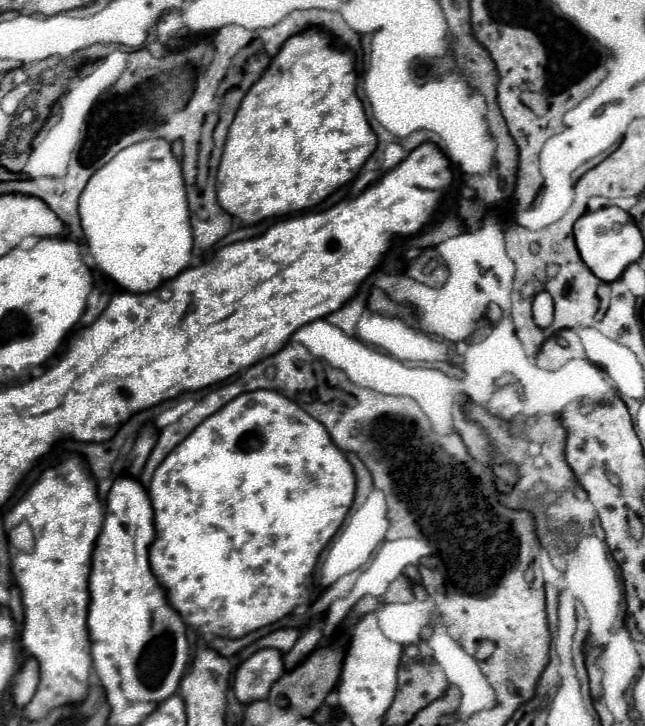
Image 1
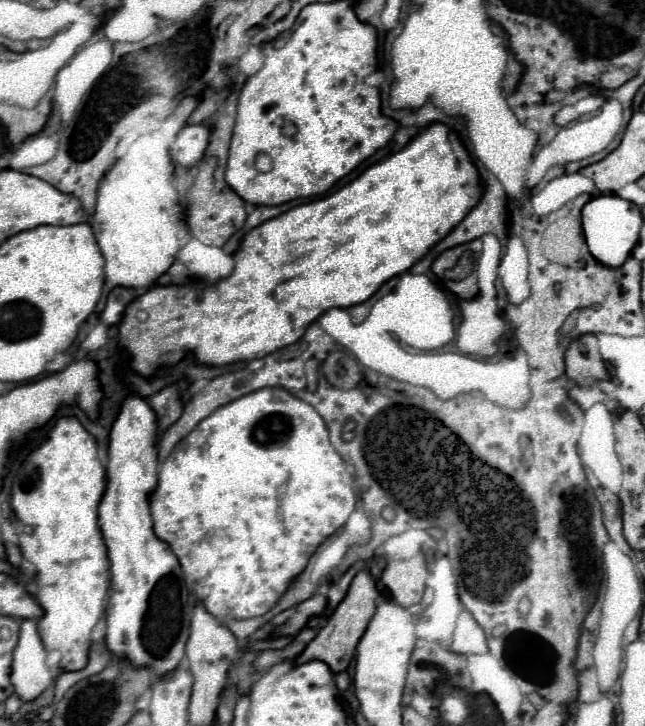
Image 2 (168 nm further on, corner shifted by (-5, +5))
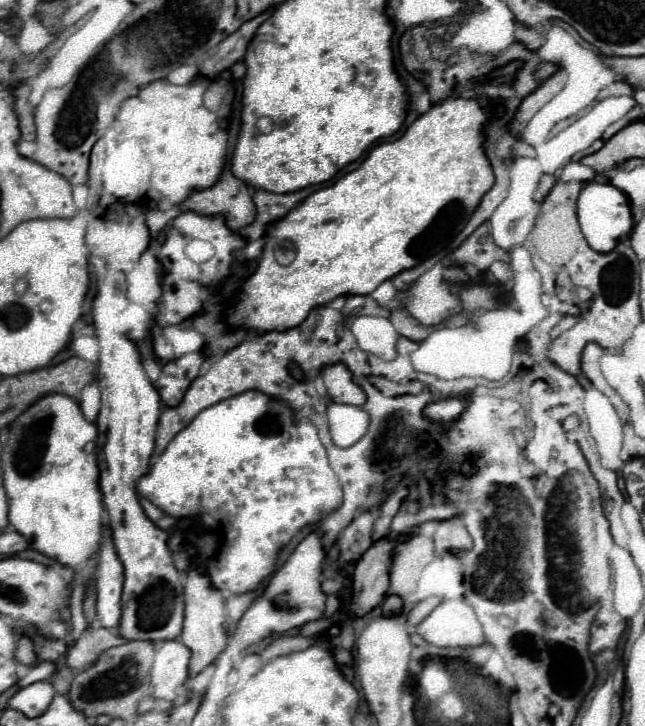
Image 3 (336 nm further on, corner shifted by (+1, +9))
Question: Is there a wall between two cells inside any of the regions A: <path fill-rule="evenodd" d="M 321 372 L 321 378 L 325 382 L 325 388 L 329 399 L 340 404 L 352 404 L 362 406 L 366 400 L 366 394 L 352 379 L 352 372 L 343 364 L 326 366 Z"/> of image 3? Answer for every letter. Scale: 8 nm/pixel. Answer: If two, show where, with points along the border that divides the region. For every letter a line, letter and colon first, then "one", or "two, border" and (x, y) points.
A: one

